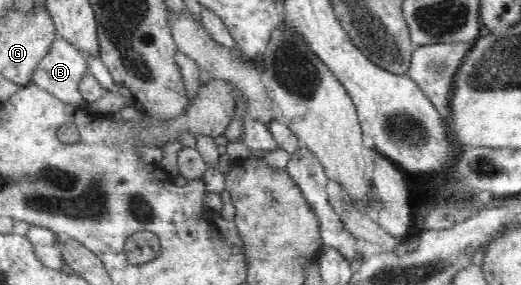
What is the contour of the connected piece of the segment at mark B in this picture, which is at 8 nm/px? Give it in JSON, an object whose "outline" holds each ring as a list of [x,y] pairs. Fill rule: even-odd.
{"outline":[[[57,36],[56,41],[52,43],[52,47],[48,51],[48,55],[37,66],[31,83],[40,87],[40,89],[50,92],[50,94],[60,99],[63,103],[68,103],[73,107],[85,105],[86,100],[79,90],[84,75],[88,75],[89,72],[85,57],[86,55],[76,50],[76,47]]]}

